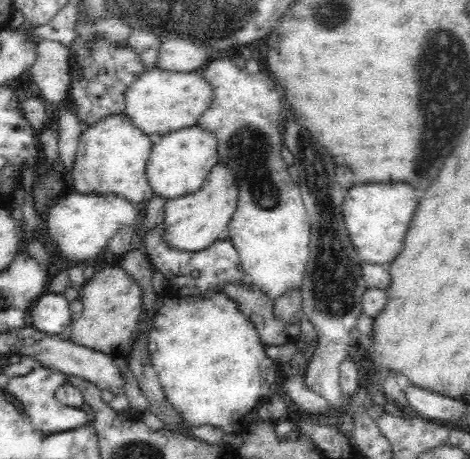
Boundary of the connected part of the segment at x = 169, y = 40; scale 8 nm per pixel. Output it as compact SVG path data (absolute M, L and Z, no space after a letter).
M164 37L156 68L167 72L195 72L208 61L205 46L190 37Z

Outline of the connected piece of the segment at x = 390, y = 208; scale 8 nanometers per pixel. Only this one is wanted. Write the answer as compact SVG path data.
M404 182L358 184L344 193L342 214L349 239L364 261L387 266L402 250L408 224L418 206L414 188Z

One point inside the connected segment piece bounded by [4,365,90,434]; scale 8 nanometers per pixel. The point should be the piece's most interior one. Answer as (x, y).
(34, 392)

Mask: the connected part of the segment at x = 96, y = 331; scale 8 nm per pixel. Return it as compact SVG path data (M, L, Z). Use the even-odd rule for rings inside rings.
M107 266L99 271L95 271L93 277L80 287L79 297L83 304L82 316L72 320L69 324L69 334L64 335L64 337L74 344L86 346L86 348L91 348L111 357L122 355L123 350L128 345L128 340L134 334L134 330L136 330L141 320L143 312L141 307L141 286L122 267Z

